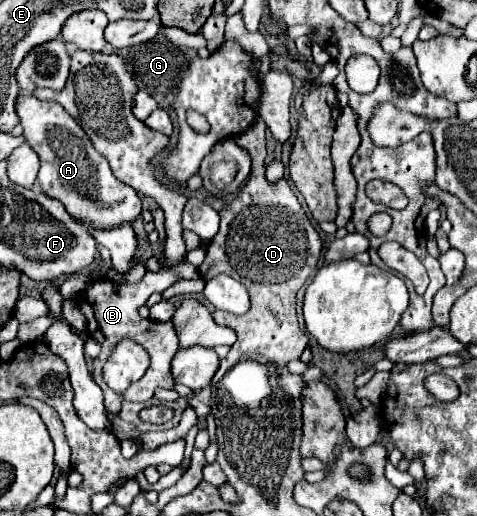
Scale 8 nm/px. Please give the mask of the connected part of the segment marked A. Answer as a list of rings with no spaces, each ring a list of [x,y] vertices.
[[[18,93],[16,115],[24,127],[26,141],[40,157],[40,189],[48,197],[62,201],[74,219],[106,229],[120,223],[132,223],[140,215],[142,201],[138,193],[112,175],[108,161],[96,153],[80,125],[58,103],[40,101],[34,95]]]

